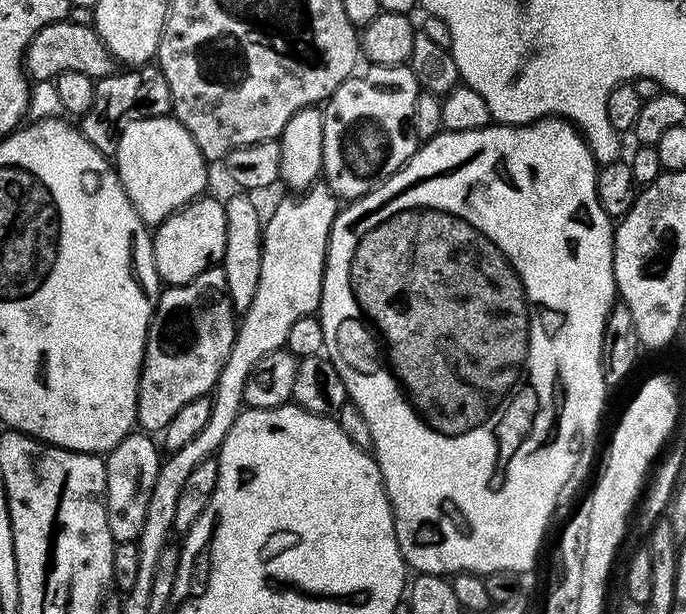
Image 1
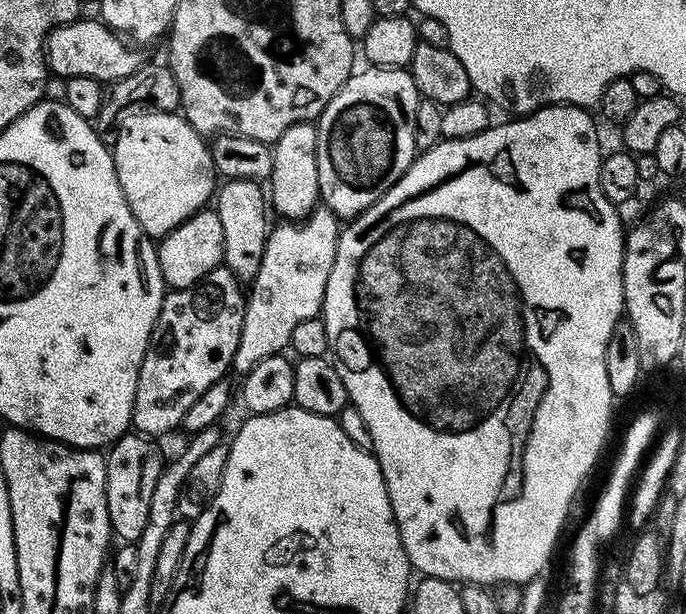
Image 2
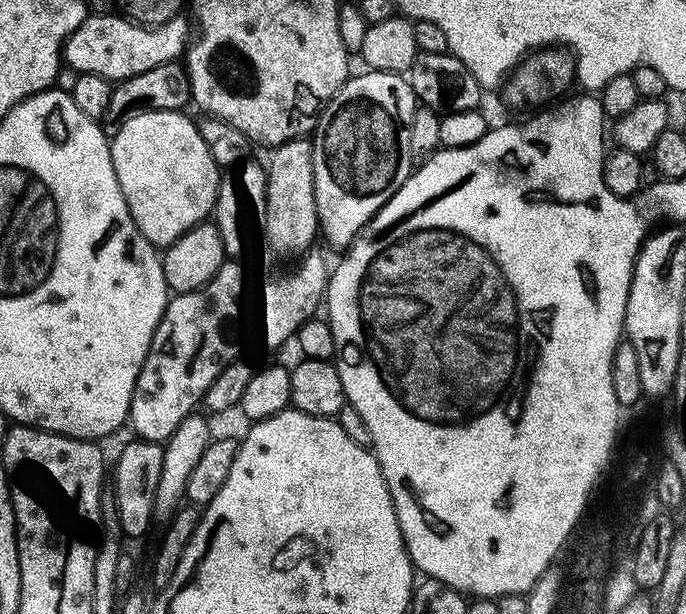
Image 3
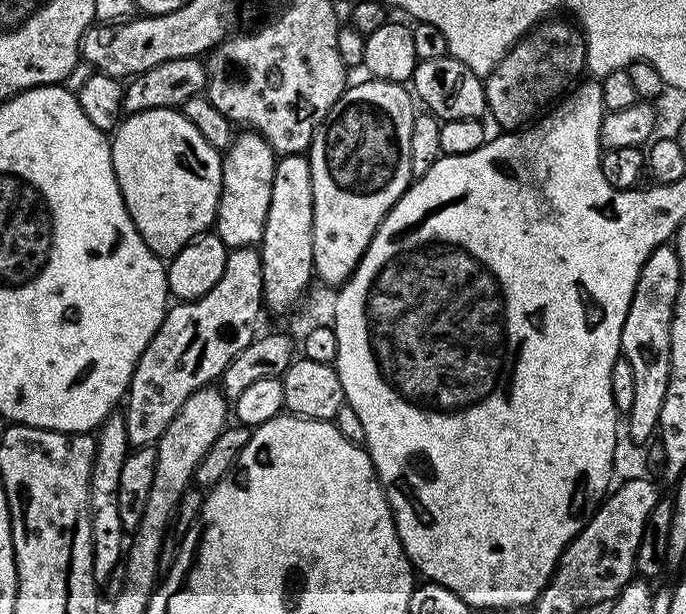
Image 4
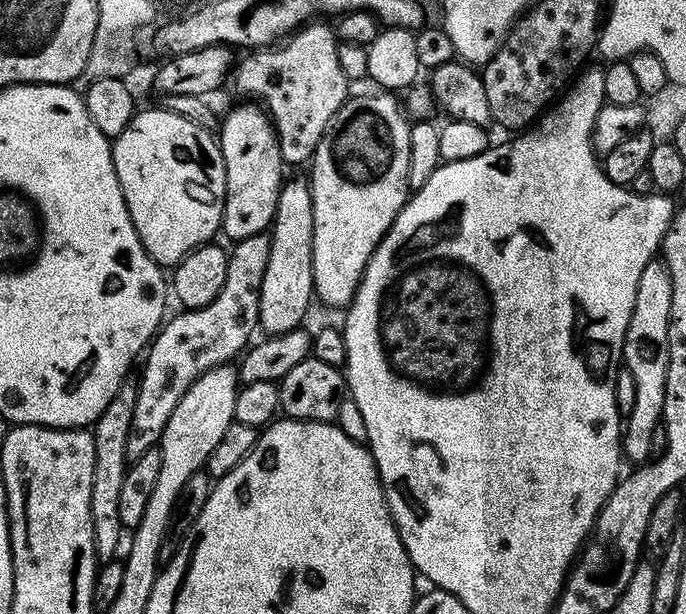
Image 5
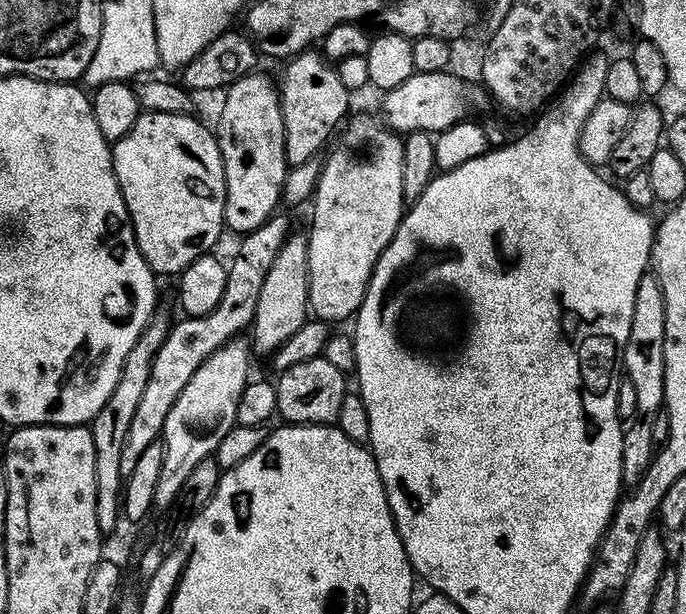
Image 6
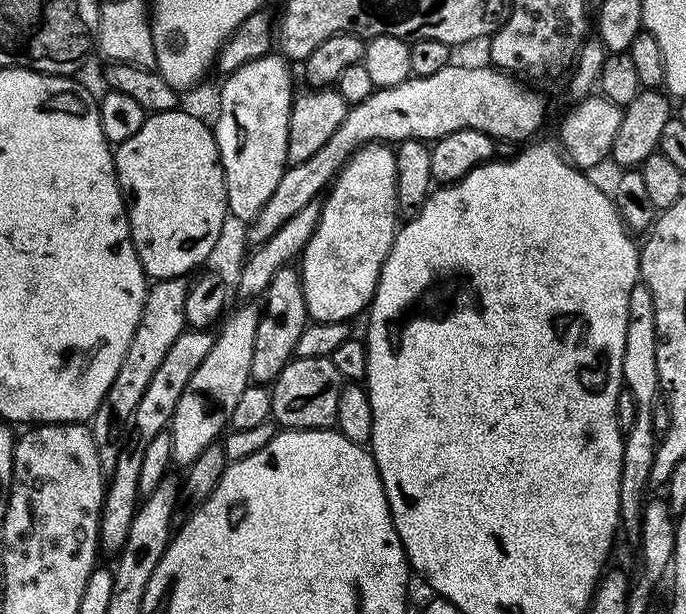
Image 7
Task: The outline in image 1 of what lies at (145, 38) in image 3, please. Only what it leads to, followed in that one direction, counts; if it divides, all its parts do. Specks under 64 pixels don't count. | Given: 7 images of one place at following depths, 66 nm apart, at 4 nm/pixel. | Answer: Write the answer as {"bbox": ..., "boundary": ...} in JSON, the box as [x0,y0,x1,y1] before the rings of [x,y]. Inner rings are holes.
{"bbox":[24,18,114,81],"boundary":[[[65,18],[38,30],[28,44],[28,52],[24,55],[25,69],[33,81],[55,81],[58,74],[66,70],[75,70],[78,74],[86,74],[97,81],[104,76],[111,76],[114,71],[112,51],[102,42],[95,27],[91,23],[75,24],[72,18]]]}

